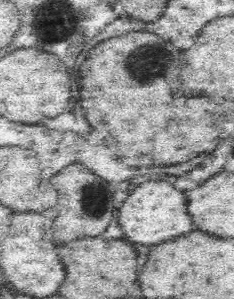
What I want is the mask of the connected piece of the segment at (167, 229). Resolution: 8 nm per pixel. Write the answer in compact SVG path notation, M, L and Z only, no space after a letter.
M148 181L142 183L122 205L120 209L120 225L124 229L126 239L142 243L142 245L160 245L172 237L194 231L194 223L186 209L186 197L170 183L164 181Z

